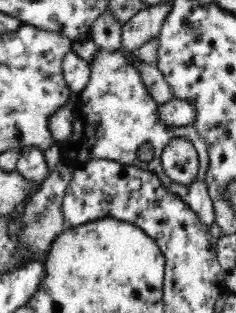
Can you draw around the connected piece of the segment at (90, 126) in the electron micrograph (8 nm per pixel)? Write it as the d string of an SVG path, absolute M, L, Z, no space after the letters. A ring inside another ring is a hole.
M100 50L97 53L97 60L90 66L89 84L78 94L78 100L72 109L74 112L73 132L69 140L60 145L61 158L75 166L92 160L105 159L154 172L165 188L183 198L203 223L207 226L213 224L215 205L206 184L208 150L206 142L198 135L195 127L191 124L173 128L164 126L158 121L159 104L147 94L142 78L132 64L127 62L124 54L103 53ZM173 138L188 140L195 147L199 168L197 178L191 184L177 184L165 174L162 152ZM143 142L149 142L153 146L153 158L149 162L142 162L137 158L137 150Z

